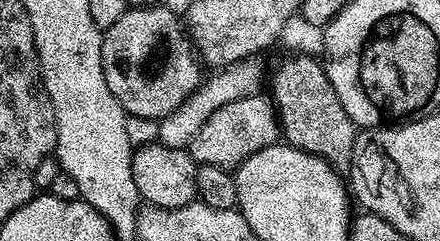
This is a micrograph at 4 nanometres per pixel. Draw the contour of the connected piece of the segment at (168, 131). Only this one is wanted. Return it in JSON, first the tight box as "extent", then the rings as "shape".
{"extent":[157,56,262,150],"shape":[[[257,56],[245,58],[241,62],[232,62],[229,66],[210,73],[213,75],[210,78],[208,75],[197,87],[197,90],[191,92],[191,96],[187,96],[187,100],[183,100],[183,104],[179,104],[179,108],[175,108],[175,112],[171,112],[166,118],[158,121],[157,141],[163,143],[167,148],[184,150],[189,147],[195,140],[195,136],[199,136],[199,128],[203,128],[203,124],[207,120],[207,116],[211,116],[211,112],[223,108],[223,104],[231,104],[231,100],[236,98],[249,98],[262,89],[260,87],[261,60]]]}

